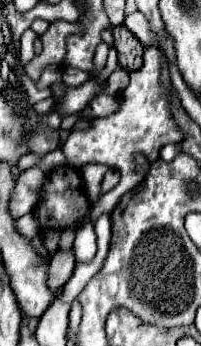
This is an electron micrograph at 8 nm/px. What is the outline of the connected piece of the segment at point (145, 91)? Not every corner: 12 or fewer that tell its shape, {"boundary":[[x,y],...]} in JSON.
{"boundary":[[147,47],[119,95],[121,109],[63,143],[69,165],[105,163],[121,183],[103,193],[91,223],[143,181],[149,161],[183,141]]}

